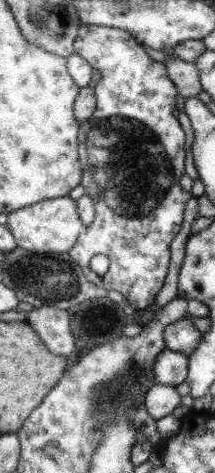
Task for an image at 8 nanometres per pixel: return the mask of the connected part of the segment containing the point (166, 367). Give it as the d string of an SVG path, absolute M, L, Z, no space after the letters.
M165 348L153 363L153 381L156 384L176 386L187 377L188 359L183 353Z

